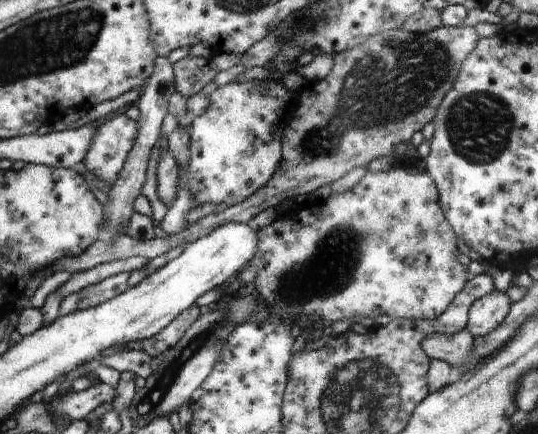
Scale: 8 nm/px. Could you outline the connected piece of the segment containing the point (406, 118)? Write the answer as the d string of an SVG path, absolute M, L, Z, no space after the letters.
M442 25L423 34L399 28L371 35L359 46L335 54L331 73L298 92L297 108L283 134L280 170L264 188L242 204L229 206L223 212L213 212L165 240L154 237L141 241L126 234L111 240L101 235L85 252L53 262L45 270L44 278L57 272L84 272L104 262L131 256L150 259L163 256L166 249L207 236L226 223L247 223L267 208L279 210L293 203L298 195L314 193L320 187L331 185L339 176L353 168L367 167L379 156L394 158L397 144L409 143L415 132L433 120L445 93L456 84L463 60L477 46L479 39L475 27Z

